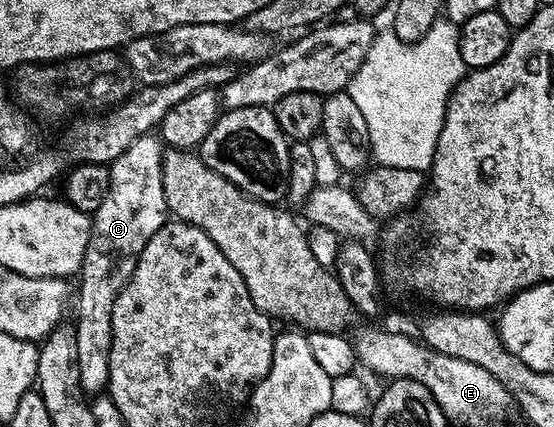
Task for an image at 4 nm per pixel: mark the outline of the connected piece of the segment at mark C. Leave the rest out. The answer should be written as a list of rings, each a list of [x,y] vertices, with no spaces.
[[[153,133],[140,136],[123,152],[110,167],[110,183],[108,196],[104,196],[104,204],[96,208],[92,215],[93,231],[90,243],[80,269],[78,286],[76,282],[76,306],[78,315],[72,319],[74,335],[76,336],[77,361],[80,364],[80,384],[87,395],[98,396],[107,389],[110,381],[110,353],[112,352],[112,308],[116,296],[128,284],[136,264],[140,260],[140,252],[144,252],[144,244],[156,236],[159,228],[168,221],[168,211],[164,198],[164,180],[162,179],[162,158],[164,142]]]

